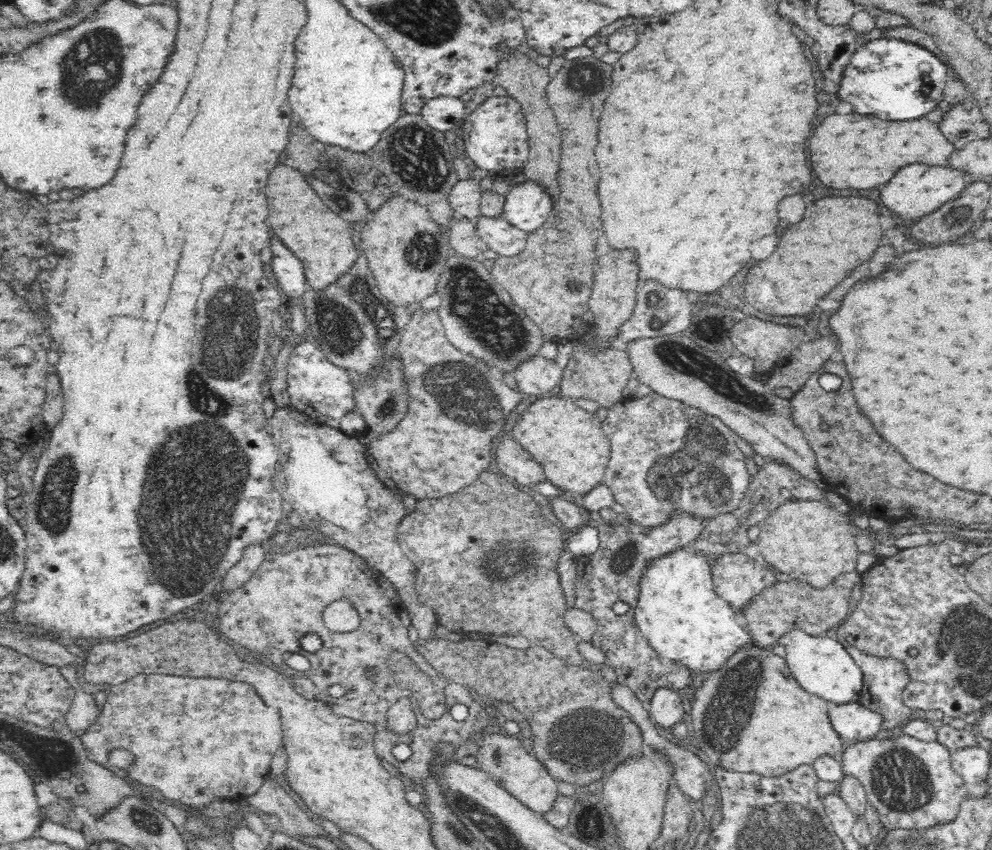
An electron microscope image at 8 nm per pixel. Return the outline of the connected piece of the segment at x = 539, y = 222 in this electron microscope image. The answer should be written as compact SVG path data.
M525 179L525 182L510 185L502 216L528 233L540 231L552 212L553 197L546 192L546 186L536 180Z

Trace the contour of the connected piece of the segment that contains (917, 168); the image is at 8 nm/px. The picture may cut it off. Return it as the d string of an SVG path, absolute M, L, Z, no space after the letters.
M912 162L910 166L904 166L882 190L882 200L888 208L902 214L904 218L918 219L920 216L934 212L949 200L958 198L958 195L970 184L968 173L964 170L949 165L934 166L924 162Z

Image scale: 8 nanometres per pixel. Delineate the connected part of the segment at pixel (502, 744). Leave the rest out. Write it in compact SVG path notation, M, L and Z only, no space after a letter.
M477 733L473 736L478 745L476 766L496 779L524 806L537 813L546 814L550 812L558 796L558 786L556 786L556 775L552 775L550 769L534 756L529 749L527 742L521 737L508 734L487 734Z

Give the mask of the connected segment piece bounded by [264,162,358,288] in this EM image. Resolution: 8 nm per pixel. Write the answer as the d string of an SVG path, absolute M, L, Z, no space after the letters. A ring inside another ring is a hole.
M274 164L274 170L268 176L266 182L266 198L268 198L268 226L269 232L277 240L284 245L290 253L300 260L303 271L306 275L307 284L312 288L324 288L330 282L334 282L336 278L340 278L340 274L344 274L346 270L356 260L357 251L352 243L352 226L348 224L342 217L338 216L314 190L310 183L310 176L300 172L292 166L286 164Z

